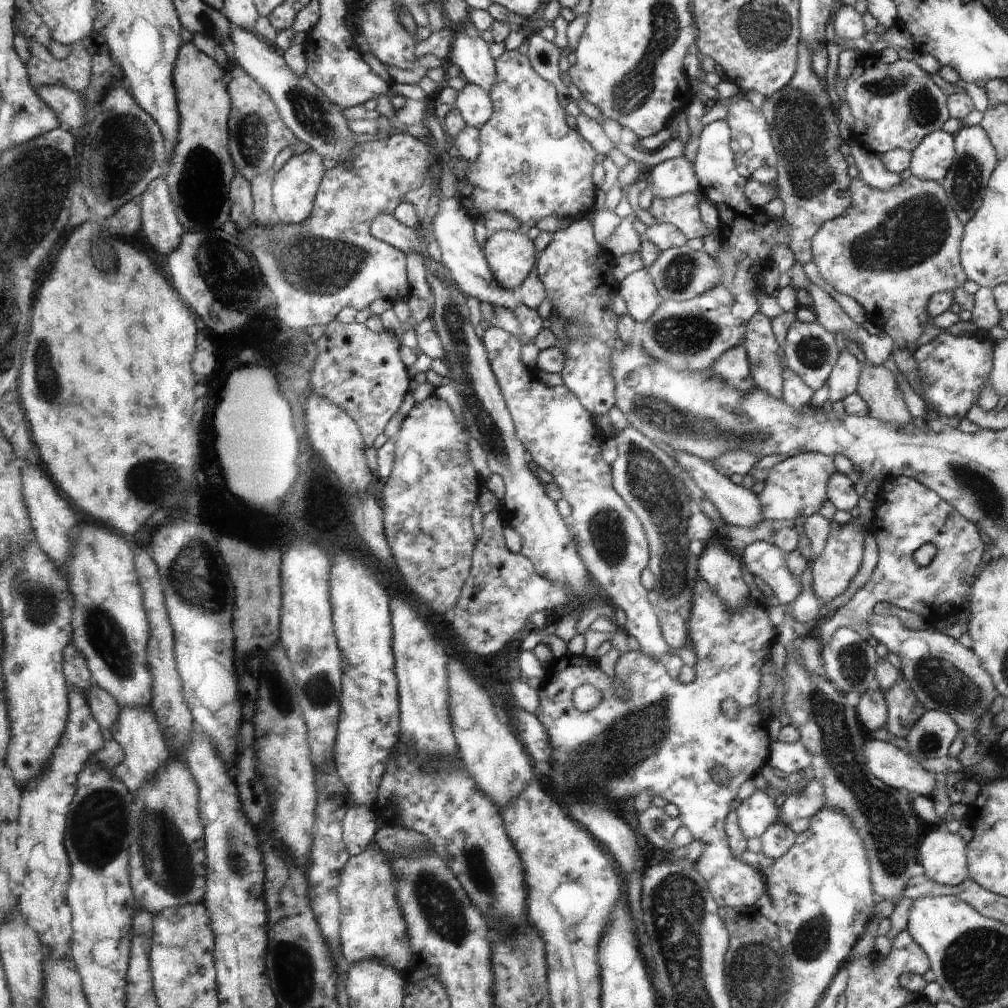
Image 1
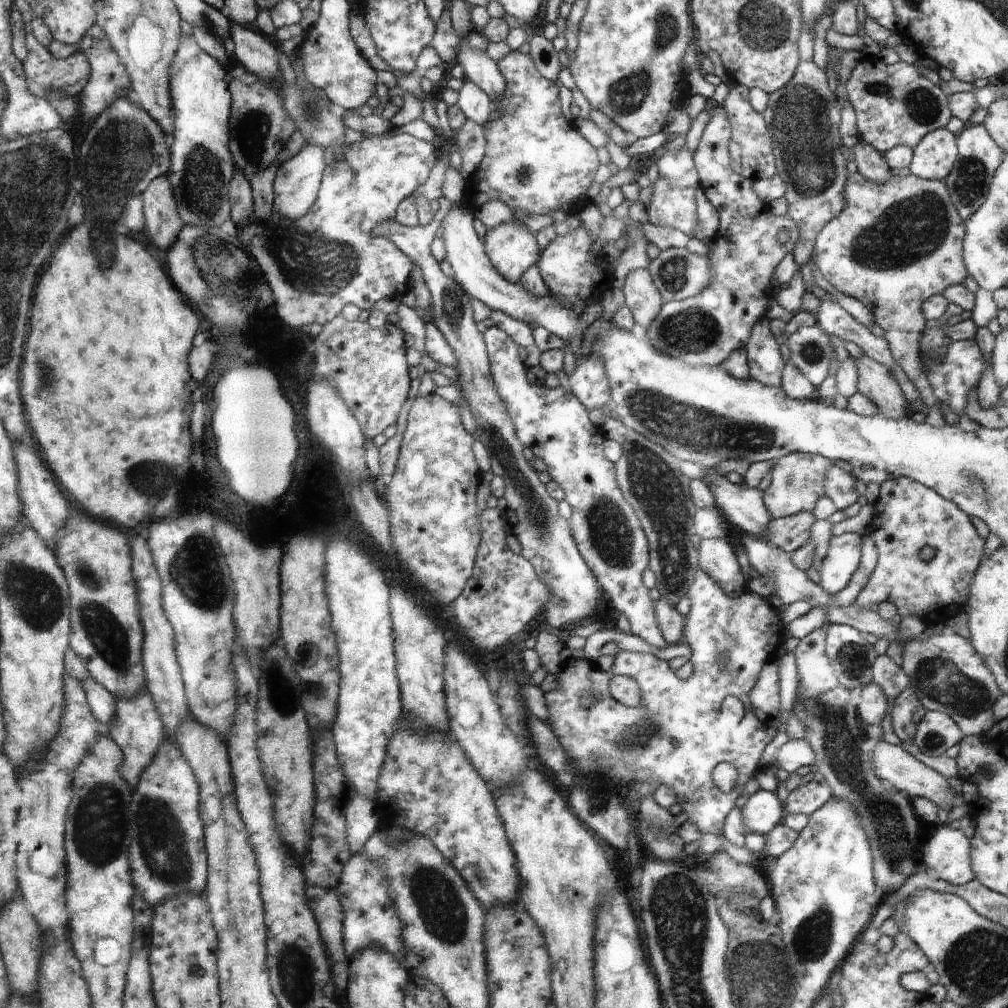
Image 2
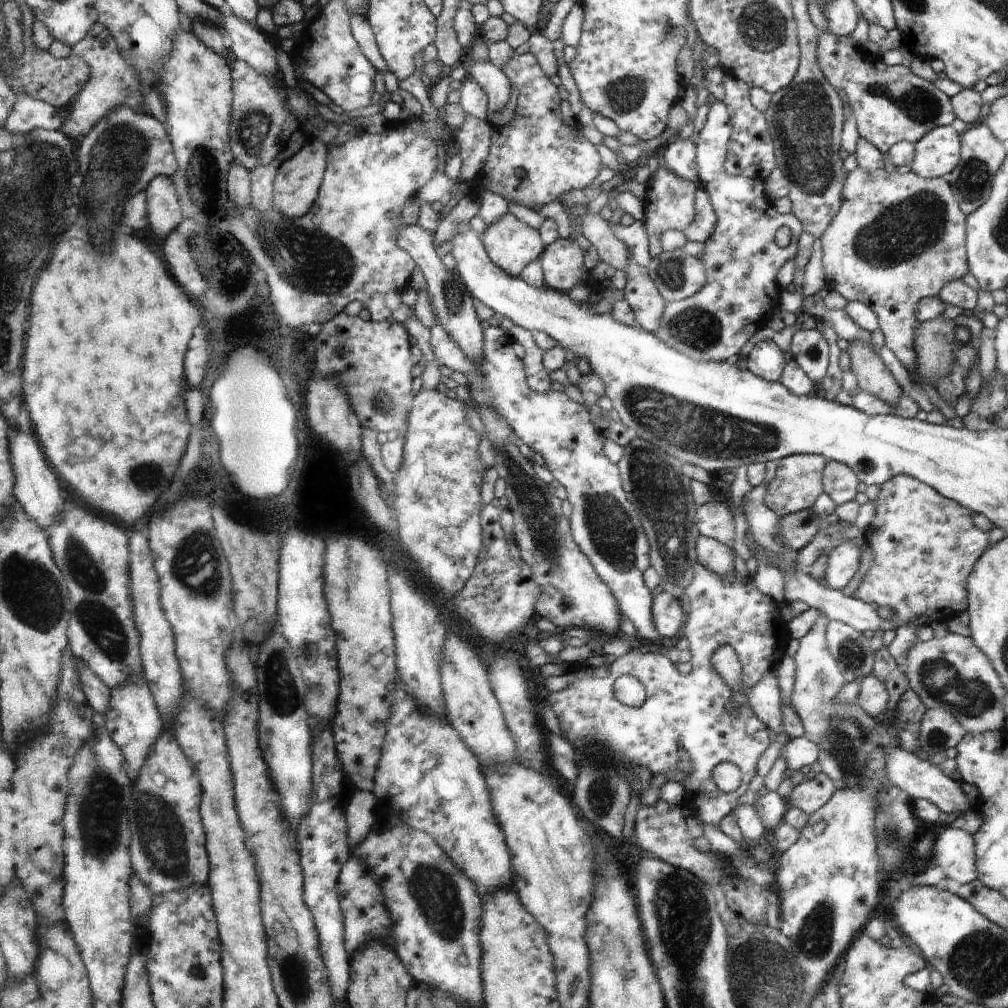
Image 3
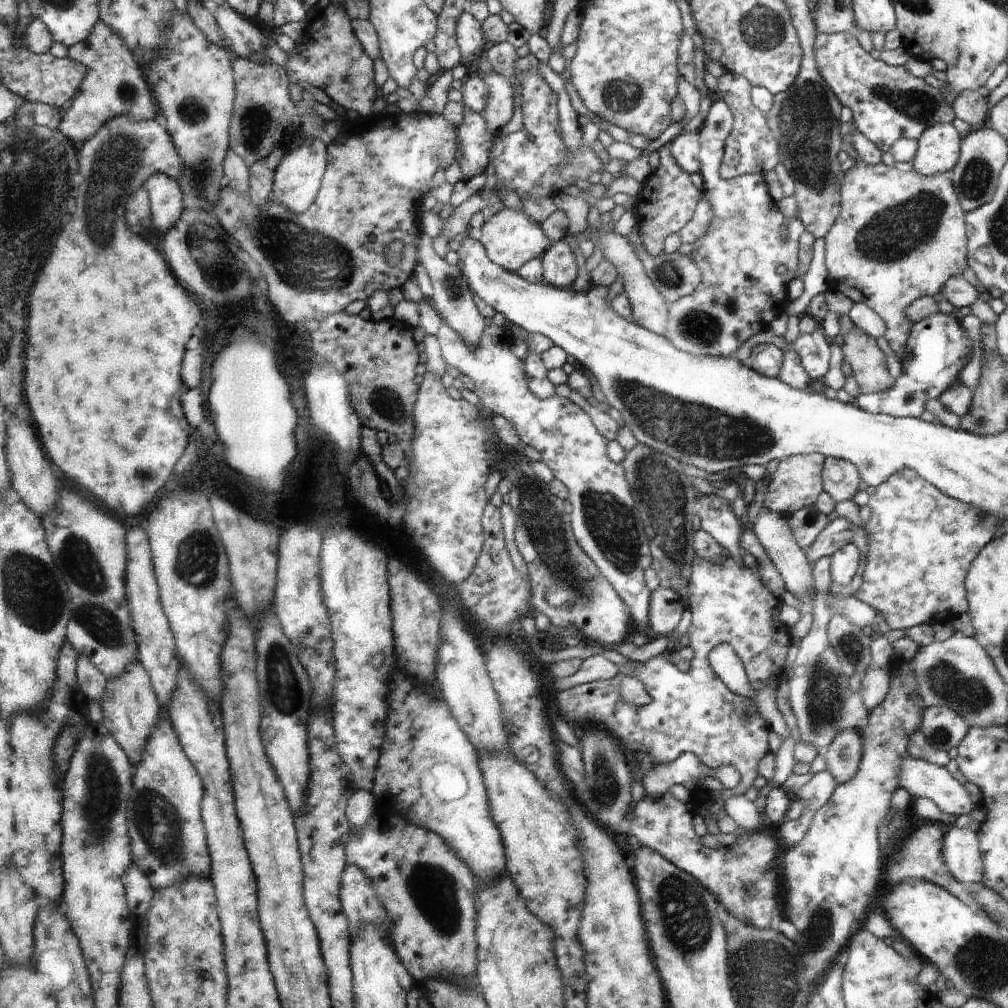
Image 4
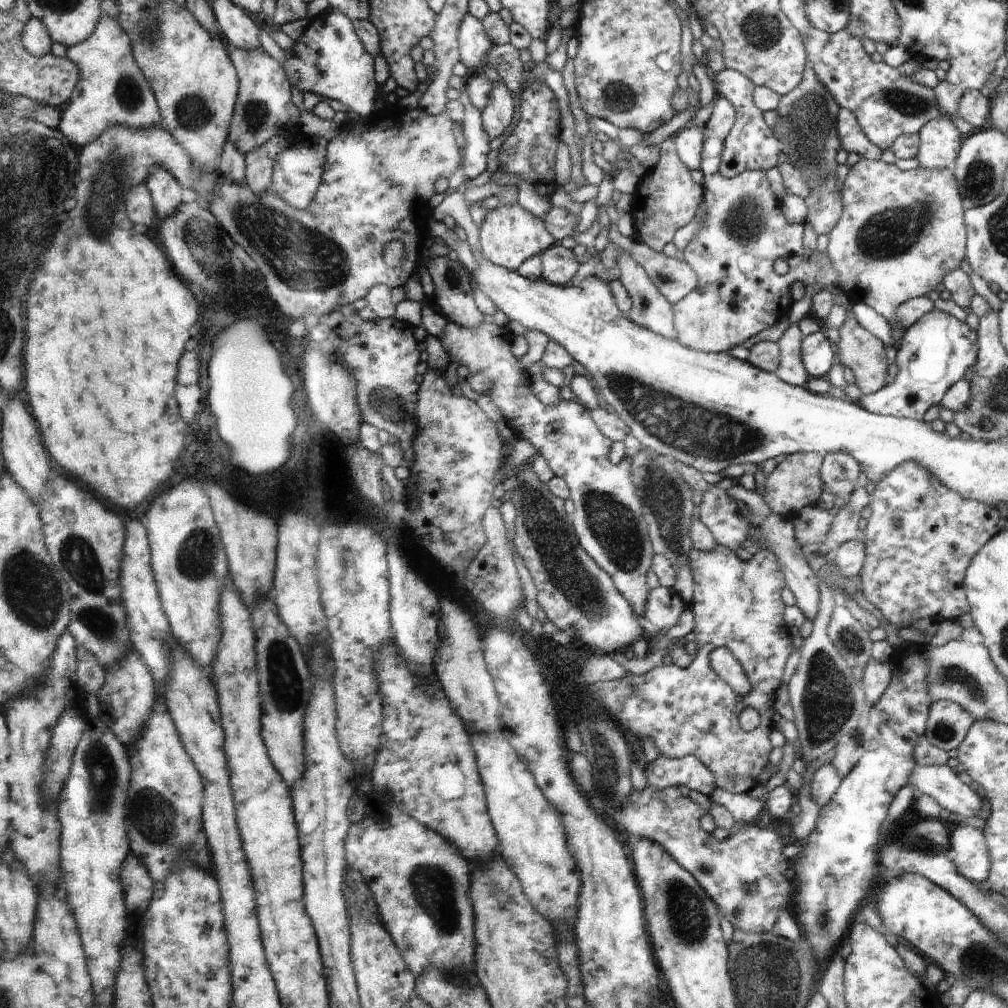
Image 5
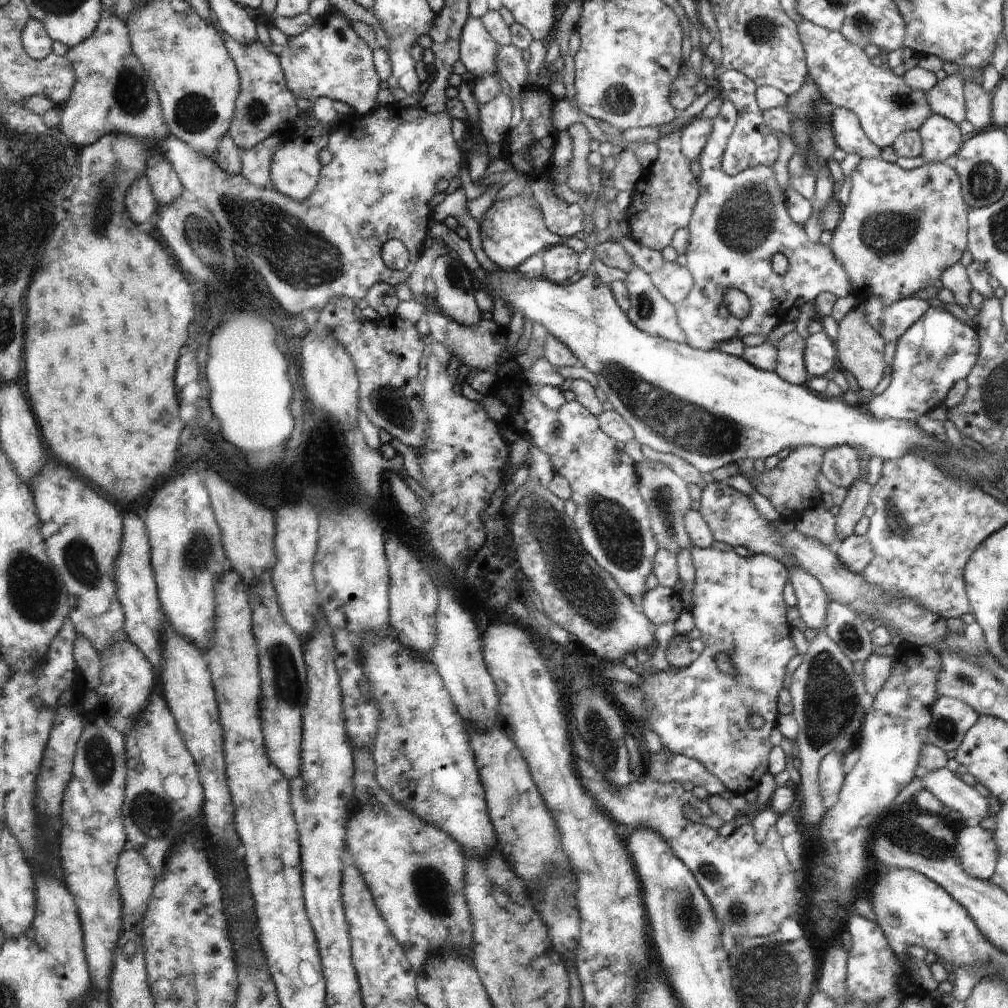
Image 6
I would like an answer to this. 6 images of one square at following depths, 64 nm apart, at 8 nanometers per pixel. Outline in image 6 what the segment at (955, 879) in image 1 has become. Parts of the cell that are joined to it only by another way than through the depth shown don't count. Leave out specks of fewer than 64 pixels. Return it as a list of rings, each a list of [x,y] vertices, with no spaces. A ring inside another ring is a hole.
[[[965,825],[959,829],[958,842],[962,844],[965,870],[974,878],[991,880],[998,862],[998,846],[991,832],[979,825]]]

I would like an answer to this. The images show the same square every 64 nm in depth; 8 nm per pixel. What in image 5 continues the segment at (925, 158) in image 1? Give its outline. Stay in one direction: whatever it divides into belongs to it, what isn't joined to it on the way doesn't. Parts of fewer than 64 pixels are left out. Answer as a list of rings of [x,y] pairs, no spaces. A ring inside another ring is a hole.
[[[934,118],[918,134],[919,149],[916,158],[919,168],[940,170],[950,168],[962,144],[962,136],[950,120]]]

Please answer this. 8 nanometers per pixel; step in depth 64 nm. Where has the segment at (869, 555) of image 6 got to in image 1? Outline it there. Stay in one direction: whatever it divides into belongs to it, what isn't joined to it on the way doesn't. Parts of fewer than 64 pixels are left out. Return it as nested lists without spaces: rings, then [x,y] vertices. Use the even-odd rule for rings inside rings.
[[[848,524],[848,526],[840,525],[840,528],[832,527],[830,529],[830,536],[828,536],[826,546],[824,546],[820,558],[816,558],[814,566],[812,566],[812,588],[820,602],[830,602],[836,596],[840,596],[842,592],[846,592],[846,588],[850,586],[852,578],[860,570],[863,550],[864,532],[862,532],[862,527],[858,528],[858,526]]]

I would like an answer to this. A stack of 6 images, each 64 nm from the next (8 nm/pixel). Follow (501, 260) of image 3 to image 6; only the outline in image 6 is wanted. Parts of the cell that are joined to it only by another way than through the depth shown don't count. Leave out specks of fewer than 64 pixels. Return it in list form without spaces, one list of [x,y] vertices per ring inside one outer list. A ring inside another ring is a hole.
[[[517,195],[494,202],[480,222],[481,242],[486,256],[504,271],[516,271],[533,254],[554,244],[561,244],[561,236],[546,228],[544,214],[534,198]]]

